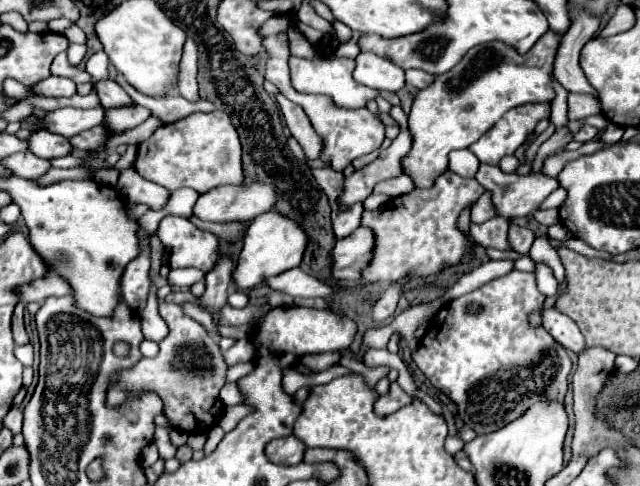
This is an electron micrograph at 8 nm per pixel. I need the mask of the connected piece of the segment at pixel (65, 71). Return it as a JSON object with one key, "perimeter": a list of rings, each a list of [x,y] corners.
{"perimeter":[[[60,53],[60,55],[54,59],[50,71],[52,71],[52,75],[56,75],[56,77],[68,77],[68,79],[72,79],[74,83],[90,83],[90,75],[88,75],[86,71],[80,71],[78,67],[70,65],[68,59],[66,59],[66,53]]]}

